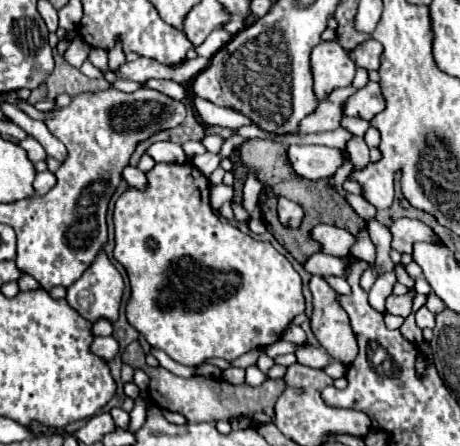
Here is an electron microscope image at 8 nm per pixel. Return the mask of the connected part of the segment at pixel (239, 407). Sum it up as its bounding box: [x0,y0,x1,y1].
[122,340,282,422]

